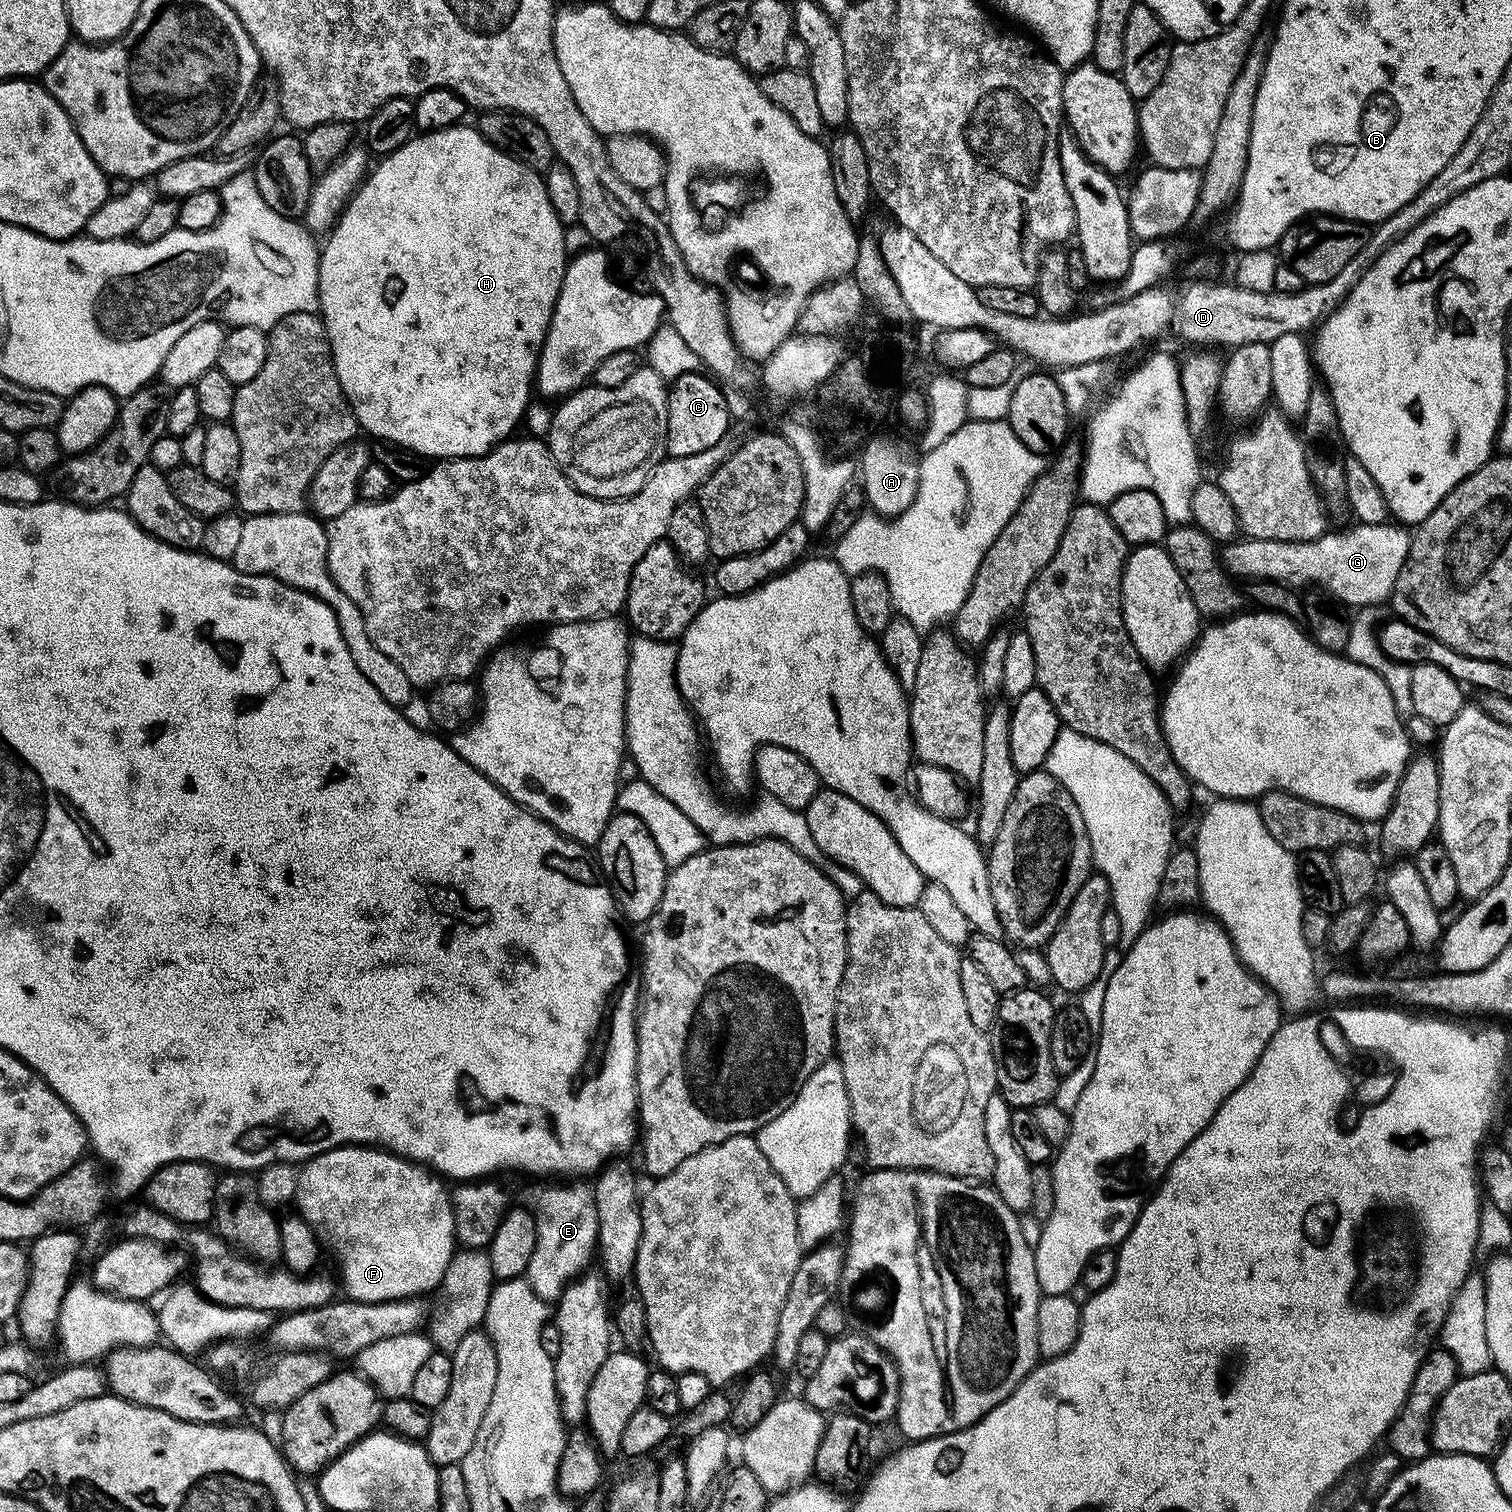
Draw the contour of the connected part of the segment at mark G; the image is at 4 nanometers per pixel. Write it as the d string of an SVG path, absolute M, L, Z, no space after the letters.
M1358 522L1354 526L1348 531L1327 531L1316 540L1236 540L1223 547L1222 564L1236 578L1274 580L1295 588L1319 586L1352 608L1383 605L1382 602L1391 597L1398 574L1409 556L1411 531L1392 522Z

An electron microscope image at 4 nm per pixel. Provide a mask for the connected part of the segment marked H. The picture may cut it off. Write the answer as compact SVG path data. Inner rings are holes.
M457 126L438 130L437 132L425 132L413 135L411 140L407 140L398 150L394 150L390 155L383 157L376 169L364 176L362 183L348 200L346 207L340 213L334 227L327 233L328 241L322 244L319 249L320 269L318 270L318 286L320 295L318 297L318 312L322 317L326 330L328 331L328 341L332 347L332 361L338 374L338 382L344 391L344 397L348 399L348 404L352 407L352 412L356 416L356 423L361 429L369 432L369 437L378 440L388 440L397 446L406 446L414 450L425 458L455 458L458 456L485 456L491 452L497 444L503 444L505 440L513 435L516 423L525 419L530 407L532 392L534 396L534 381L536 378L536 365L540 362L540 351L544 345L544 339L548 336L548 327L552 321L552 311L556 305L558 294L562 290L562 278L564 269L570 259L569 249L564 247L564 231L566 225L560 221L558 214L554 214L554 206L550 206L550 198L546 198L546 186L544 185L541 173L533 172L522 162L518 162L513 156L505 154L501 148L495 144L486 142L482 134L475 127L464 128Z

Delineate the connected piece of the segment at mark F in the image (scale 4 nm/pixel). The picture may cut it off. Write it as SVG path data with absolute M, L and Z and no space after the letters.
M345 1144L343 1148L318 1154L299 1169L298 1175L300 1185L295 1207L316 1232L320 1244L336 1255L344 1288L353 1301L382 1303L407 1300L423 1297L443 1285L446 1266L458 1245L452 1198L449 1189L444 1189L445 1181L439 1175L403 1156L362 1144Z

